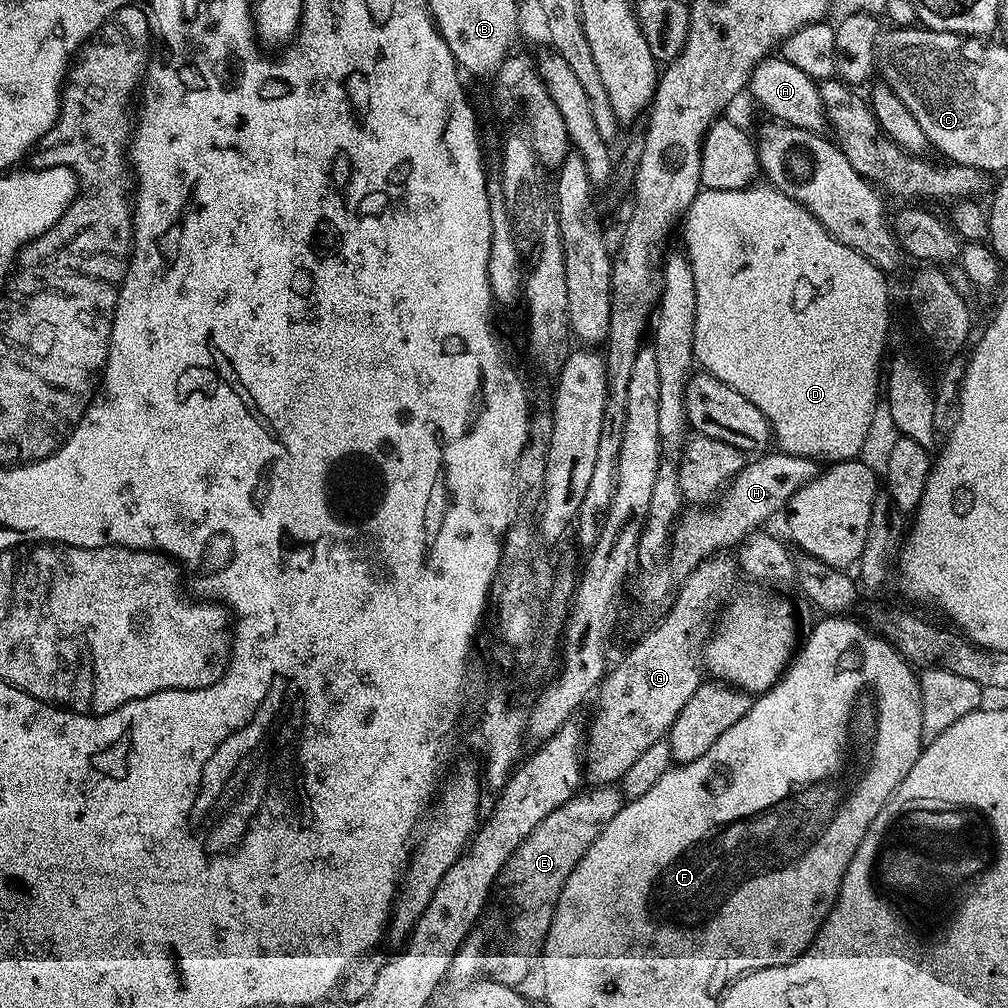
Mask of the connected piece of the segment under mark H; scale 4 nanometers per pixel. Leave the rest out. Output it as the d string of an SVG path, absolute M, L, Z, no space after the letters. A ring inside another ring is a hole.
M779 450L757 455L753 460L756 460L753 464L752 461L745 463L743 470L733 478L732 483L723 489L719 503L715 506L689 507L677 519L670 541L670 560L671 563L672 560L676 563L677 577L687 576L710 556L735 549L745 536L767 525L764 523L775 512L783 513L792 495L802 490L806 482L814 479L818 471L817 461L813 457L795 456Z

